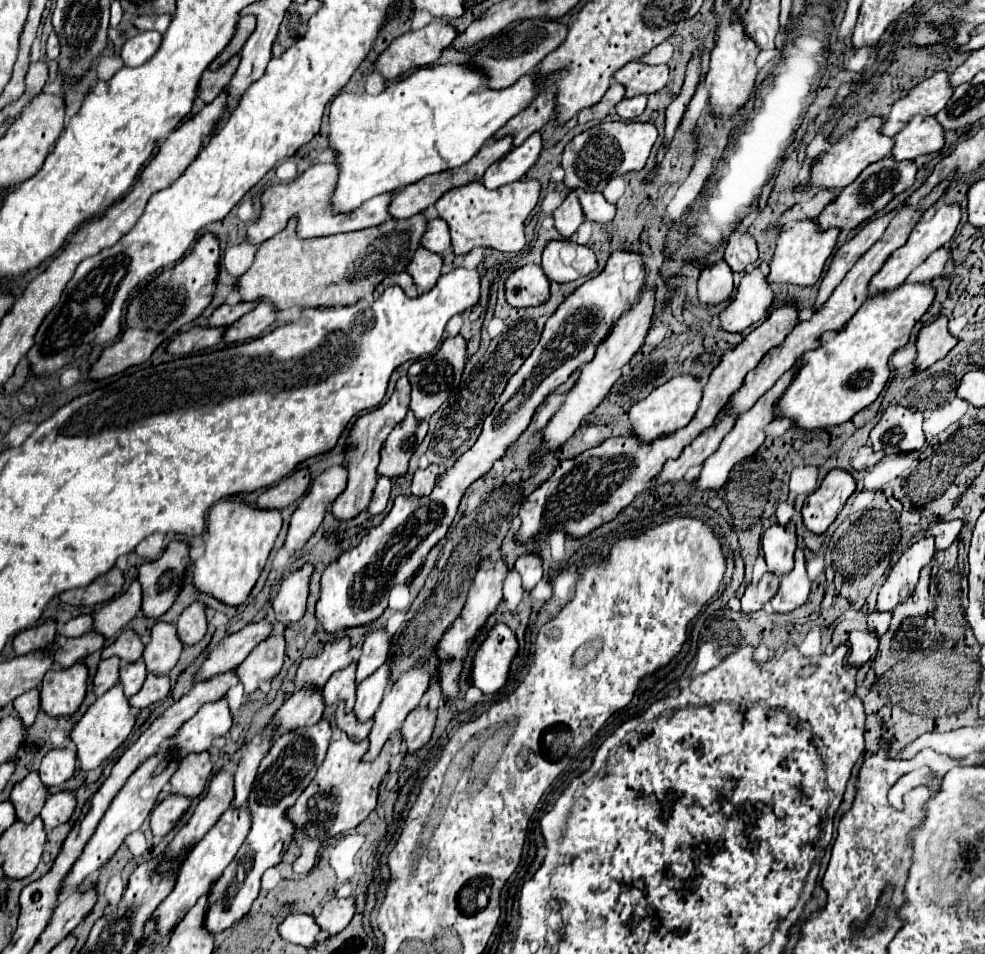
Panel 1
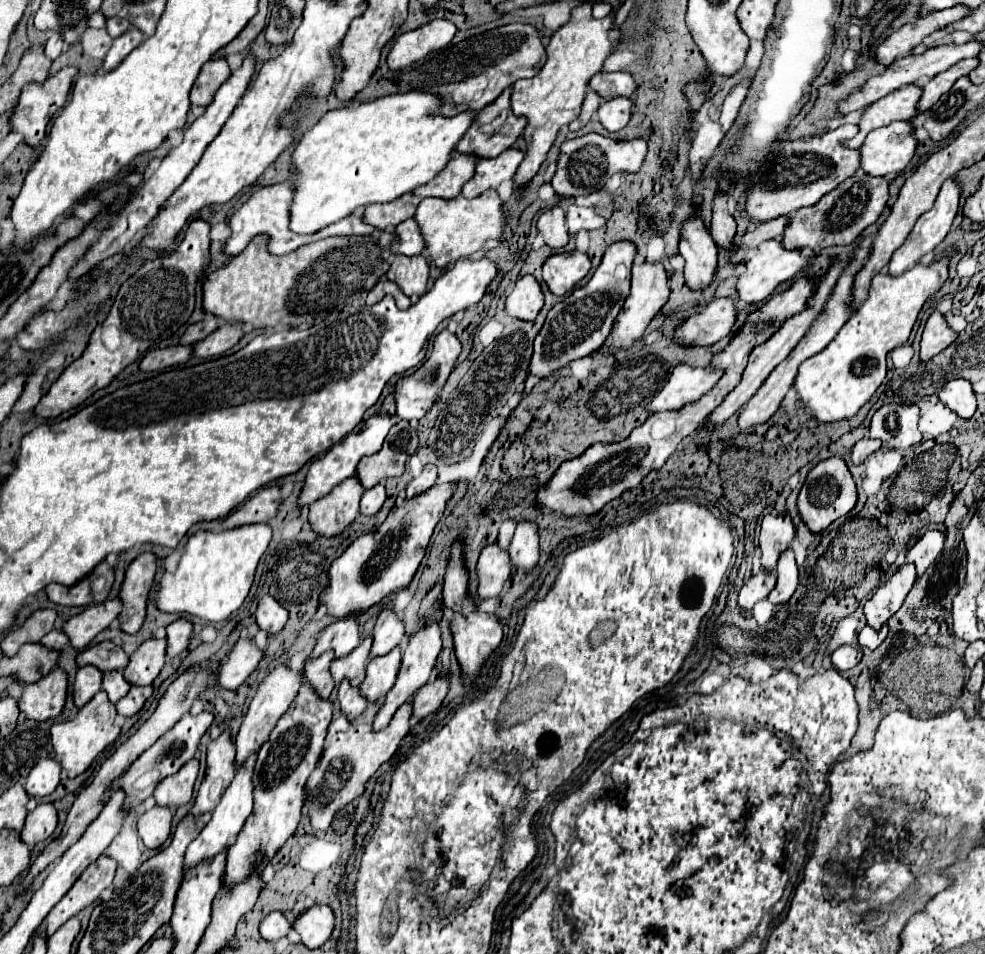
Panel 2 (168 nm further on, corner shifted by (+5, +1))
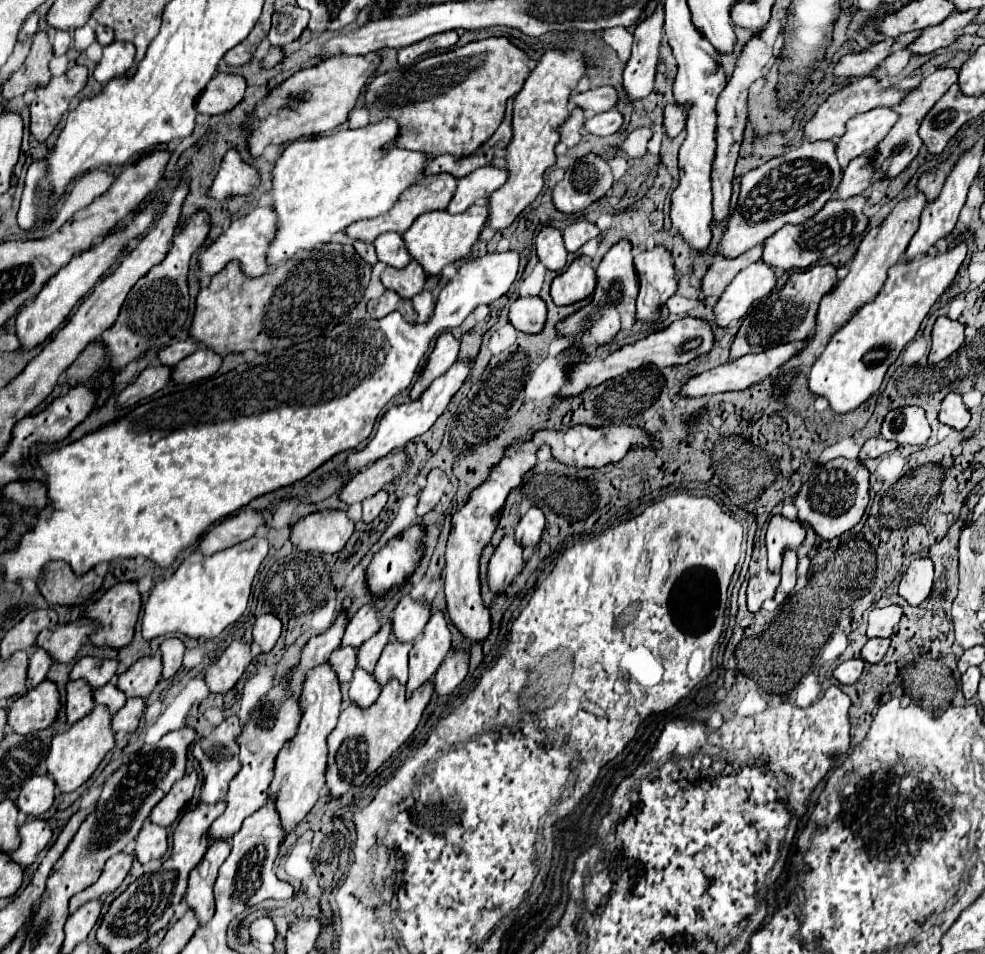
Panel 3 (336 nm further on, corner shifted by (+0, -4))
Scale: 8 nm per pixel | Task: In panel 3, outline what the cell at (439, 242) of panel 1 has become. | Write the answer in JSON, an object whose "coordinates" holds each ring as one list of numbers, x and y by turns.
{"coordinates":[[384,233,384,235,380,235,374,241,374,247,376,247,378,259,384,261,390,267,402,269,412,261,412,257,410,257,400,233]]}

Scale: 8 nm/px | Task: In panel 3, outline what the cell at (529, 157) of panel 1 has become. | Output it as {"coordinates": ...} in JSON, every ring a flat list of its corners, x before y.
{"coordinates":[[480,167,472,171,470,175,458,179,458,189,454,193,454,199,450,201,448,209,450,213,462,213,474,203,482,203,488,199,496,189,500,189,508,179,506,167]]}

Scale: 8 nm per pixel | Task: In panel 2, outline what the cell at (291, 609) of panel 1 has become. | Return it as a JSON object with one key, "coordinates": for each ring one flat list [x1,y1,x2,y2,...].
{"coordinates":[[263,596,263,598,259,600,257,610,255,610,255,618,257,618,257,626,259,626,263,632,267,632,267,634,277,634,277,632,285,626,289,614,287,614,287,610,285,610,279,602,275,602,271,596]]}

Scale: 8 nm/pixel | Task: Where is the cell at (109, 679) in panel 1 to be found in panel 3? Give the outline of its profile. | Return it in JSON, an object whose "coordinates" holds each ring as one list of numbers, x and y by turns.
{"coordinates":[[84,679,70,681,66,685,66,715,68,715,68,725,80,721,86,713,94,709,94,695,90,685]]}

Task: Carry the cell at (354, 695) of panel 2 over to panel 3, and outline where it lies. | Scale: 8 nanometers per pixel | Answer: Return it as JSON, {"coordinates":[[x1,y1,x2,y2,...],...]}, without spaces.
{"coordinates":[[354,669,354,677,350,681,350,701,362,709,368,709,380,695,380,687,376,683,376,679,362,671,362,669]]}

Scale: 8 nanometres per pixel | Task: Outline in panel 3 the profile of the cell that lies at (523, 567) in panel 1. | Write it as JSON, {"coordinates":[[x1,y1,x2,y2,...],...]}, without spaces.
{"coordinates":[[532,507,526,515,522,515,518,527,516,527,516,543,522,547,536,547,542,539,546,527,546,519,544,513,538,507]]}

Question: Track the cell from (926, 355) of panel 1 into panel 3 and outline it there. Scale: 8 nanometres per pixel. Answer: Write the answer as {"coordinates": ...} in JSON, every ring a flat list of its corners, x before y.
{"coordinates":[[938,317,932,329,932,349,928,363,940,363,950,357,964,343,964,325,948,317]]}

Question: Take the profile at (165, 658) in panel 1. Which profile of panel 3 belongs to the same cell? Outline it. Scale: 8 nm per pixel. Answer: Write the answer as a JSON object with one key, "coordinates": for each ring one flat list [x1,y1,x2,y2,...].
{"coordinates":[[158,655,142,657,130,669,126,669,120,675,118,687,128,697,142,697,142,699,146,699,154,691,160,675,162,675,162,659]]}

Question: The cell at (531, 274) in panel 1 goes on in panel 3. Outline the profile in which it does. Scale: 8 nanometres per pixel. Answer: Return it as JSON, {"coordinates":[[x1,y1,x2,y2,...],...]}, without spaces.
{"coordinates":[[518,297,510,307,510,323,522,333,542,331,546,321,546,303,540,297]]}

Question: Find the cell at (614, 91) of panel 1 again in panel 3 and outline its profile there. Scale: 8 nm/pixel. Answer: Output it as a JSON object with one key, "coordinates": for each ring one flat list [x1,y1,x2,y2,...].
{"coordinates":[[572,107,570,111,570,119,562,125,562,143,566,143,568,147,578,145,578,141,582,139,582,129,584,129,584,111,582,107]]}

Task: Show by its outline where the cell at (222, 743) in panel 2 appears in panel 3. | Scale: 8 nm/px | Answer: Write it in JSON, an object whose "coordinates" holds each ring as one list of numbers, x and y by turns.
{"coordinates":[[232,715,232,717,226,717,222,721,222,725,218,725,208,737,202,737,198,741,194,741,194,747,192,747,192,753,194,757,200,761,202,765,202,773,204,773,204,783,202,783,202,801,204,803,218,803,224,799,226,791,228,791,228,781,238,773,238,767,240,767,240,761,238,761,238,733,240,733,240,723,238,723,238,717]]}

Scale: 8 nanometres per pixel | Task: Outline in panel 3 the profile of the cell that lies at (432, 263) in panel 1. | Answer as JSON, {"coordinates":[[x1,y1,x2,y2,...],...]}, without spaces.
{"coordinates":[[412,261,404,269,386,267,386,271,382,273,380,279,386,289,394,289,400,297,412,299,416,293,420,293,424,289,426,273,424,273,422,265,418,265,418,261]]}

